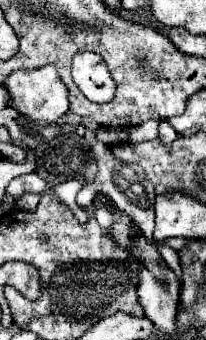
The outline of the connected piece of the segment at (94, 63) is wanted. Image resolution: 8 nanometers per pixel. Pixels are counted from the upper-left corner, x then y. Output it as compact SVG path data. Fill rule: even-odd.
M77 53L73 57L73 81L89 101L105 103L113 99L113 77L97 53Z

